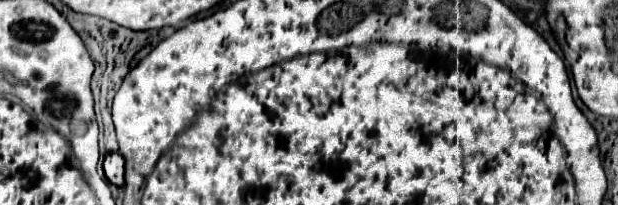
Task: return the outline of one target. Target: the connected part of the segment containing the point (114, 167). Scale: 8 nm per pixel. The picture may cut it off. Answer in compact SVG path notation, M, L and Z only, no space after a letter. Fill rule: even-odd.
M107 152L103 168L105 168L105 176L107 176L109 182L113 182L115 186L123 186L123 166L125 166L125 162L123 162L121 154L117 154L117 152Z

